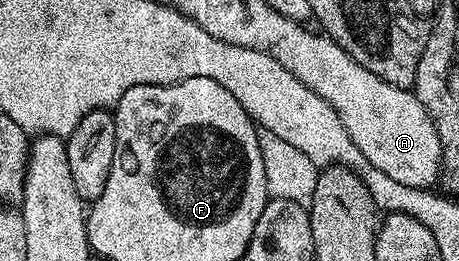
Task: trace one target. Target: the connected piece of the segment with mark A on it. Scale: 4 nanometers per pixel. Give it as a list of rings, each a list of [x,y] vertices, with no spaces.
[[[287,19],[268,55],[330,104],[350,133],[350,141],[362,149],[362,157],[374,169],[382,169],[402,185],[431,188],[440,178],[440,142],[422,101],[409,88],[395,87],[370,69],[362,69],[327,35],[315,35],[306,28],[304,23]]]

